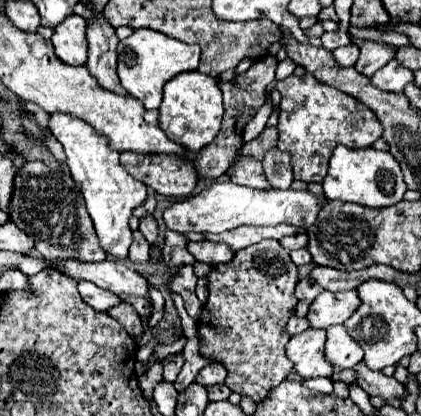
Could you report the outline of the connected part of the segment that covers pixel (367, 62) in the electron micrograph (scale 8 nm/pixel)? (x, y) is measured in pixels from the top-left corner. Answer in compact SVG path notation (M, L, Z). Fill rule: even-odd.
M350 36L350 40L352 40L352 44L356 44L360 48L360 58L354 64L354 68L368 78L376 70L386 66L396 54L396 48L388 46L388 44L380 44L380 42L372 42L372 40L360 40L354 36Z

